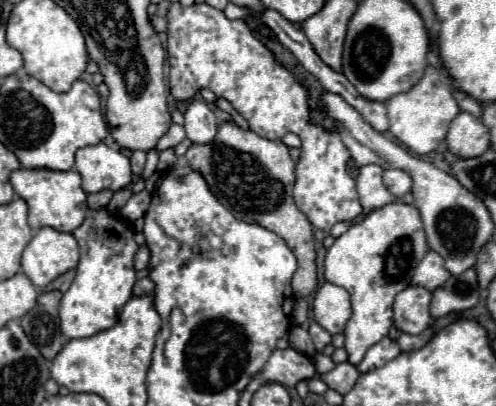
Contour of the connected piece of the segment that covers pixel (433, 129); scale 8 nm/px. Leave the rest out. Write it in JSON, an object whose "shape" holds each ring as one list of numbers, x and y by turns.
{"shape":[[432,65,426,67,426,73,420,83,416,83,410,91,398,93,388,99,386,107,390,119,390,133,396,137,398,143,408,147,416,155,428,155,436,151,438,145,444,141,452,119,460,113,456,99,452,97,452,85,448,77,444,77,440,69,432,69]]}

